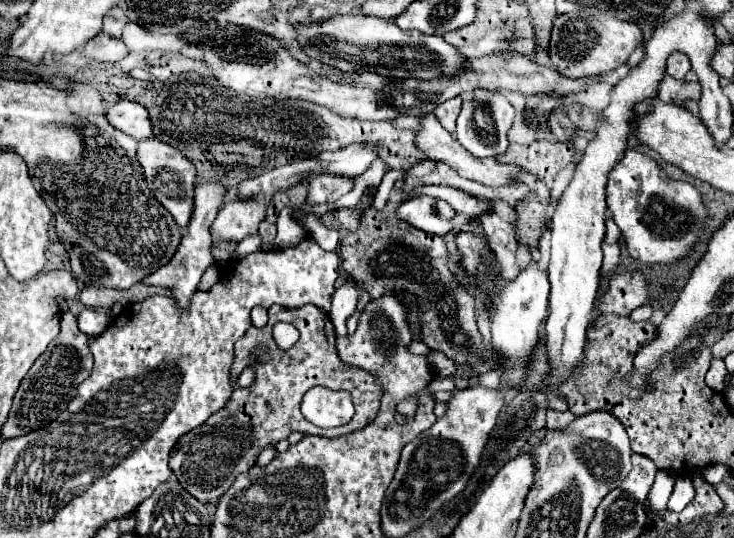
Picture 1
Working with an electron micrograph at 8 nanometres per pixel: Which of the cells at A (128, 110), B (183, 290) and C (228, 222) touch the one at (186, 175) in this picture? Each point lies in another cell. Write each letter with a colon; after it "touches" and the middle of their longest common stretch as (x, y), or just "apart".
A: touches (146, 138)
B: touches (192, 205)
C: apart

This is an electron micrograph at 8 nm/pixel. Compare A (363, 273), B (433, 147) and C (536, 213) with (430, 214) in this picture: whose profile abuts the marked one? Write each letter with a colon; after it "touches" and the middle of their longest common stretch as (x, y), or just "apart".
A: touches (417, 227)
B: apart
C: apart

